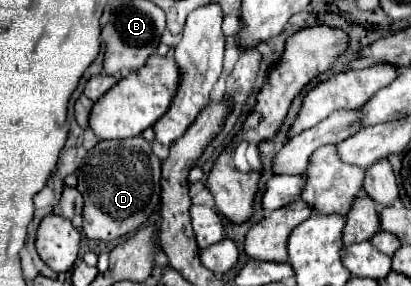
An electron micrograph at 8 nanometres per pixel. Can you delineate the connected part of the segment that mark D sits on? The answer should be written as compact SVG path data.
M141 135L133 139L119 139L119 141L99 141L91 151L87 151L83 159L83 167L77 171L77 189L83 193L85 207L83 207L83 233L89 239L99 241L113 241L129 231L137 231L157 209L159 205L159 177L161 177L161 161L153 155L153 147Z

